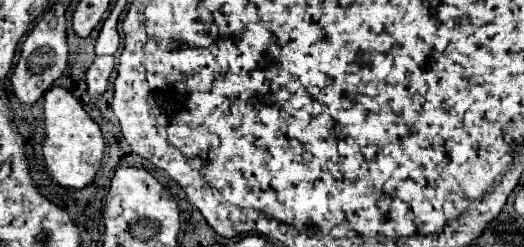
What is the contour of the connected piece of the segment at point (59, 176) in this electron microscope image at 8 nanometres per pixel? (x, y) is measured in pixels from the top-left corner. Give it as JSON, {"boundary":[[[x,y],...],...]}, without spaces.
{"boundary":[[[52,86],[44,96],[44,160],[50,176],[64,188],[84,188],[90,184],[102,164],[104,138],[100,126],[86,114],[82,104],[62,86]]]}

